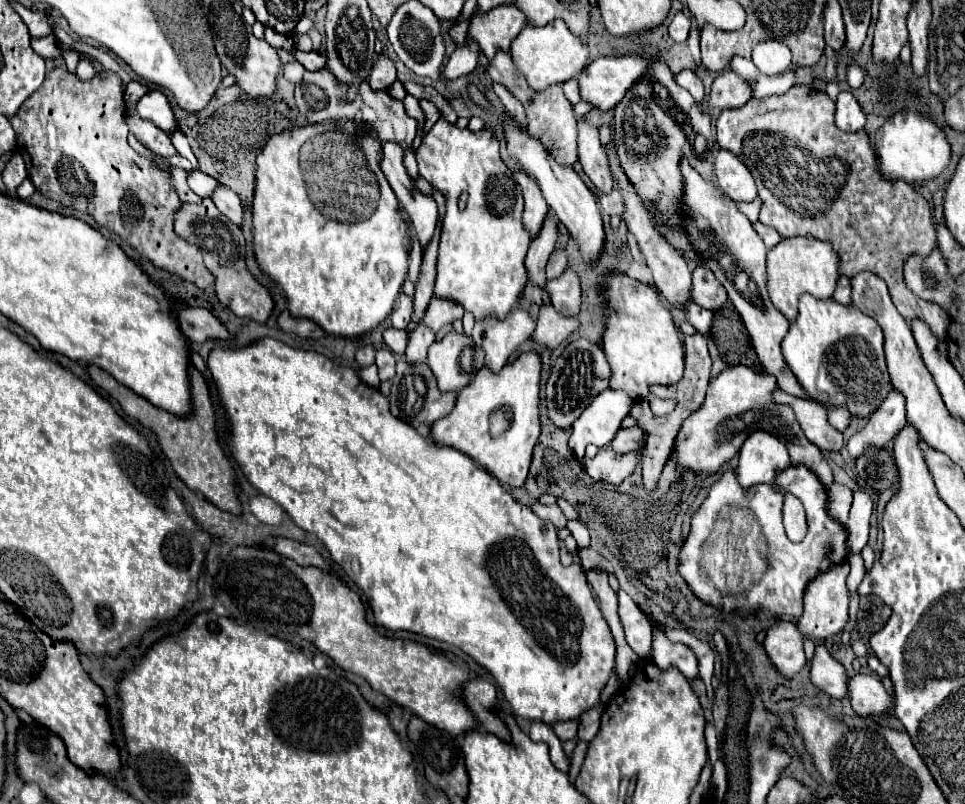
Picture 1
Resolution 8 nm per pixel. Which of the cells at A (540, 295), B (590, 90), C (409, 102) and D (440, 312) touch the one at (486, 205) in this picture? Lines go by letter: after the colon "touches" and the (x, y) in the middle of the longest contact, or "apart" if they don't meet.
A: touches (522, 292)
B: apart
C: touches (420, 141)
D: touches (450, 300)

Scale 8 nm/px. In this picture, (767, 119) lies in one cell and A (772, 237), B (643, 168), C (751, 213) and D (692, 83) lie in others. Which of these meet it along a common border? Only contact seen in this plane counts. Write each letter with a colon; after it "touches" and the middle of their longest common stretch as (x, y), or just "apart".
A: touches (771, 227)
B: touches (714, 137)
C: touches (760, 207)
D: apart

